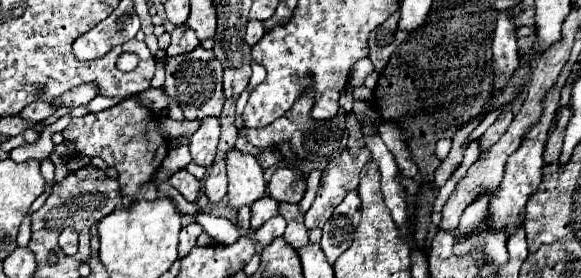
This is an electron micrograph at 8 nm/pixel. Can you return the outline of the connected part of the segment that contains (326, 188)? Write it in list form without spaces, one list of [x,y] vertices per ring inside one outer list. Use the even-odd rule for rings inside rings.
[[[354,112],[348,114],[346,126],[348,126],[348,132],[350,132],[348,144],[346,144],[344,152],[342,152],[338,158],[334,158],[334,160],[328,162],[326,170],[322,172],[322,184],[320,184],[320,188],[318,188],[316,200],[314,200],[312,208],[306,212],[306,216],[304,216],[306,228],[308,228],[308,230],[310,230],[310,228],[322,228],[322,226],[326,224],[326,220],[332,216],[334,208],[346,198],[346,194],[348,194],[350,190],[356,190],[356,188],[358,188],[360,172],[362,172],[362,168],[370,162],[370,150],[368,150],[366,144],[364,144],[364,138],[362,138],[362,126],[360,126],[358,118],[354,116]]]

